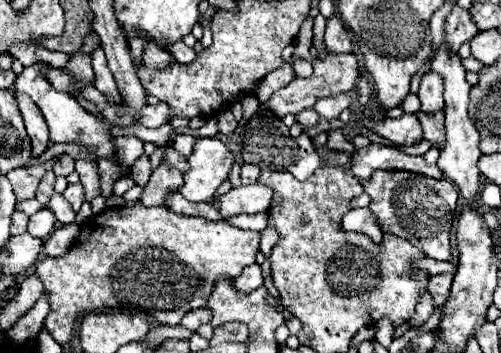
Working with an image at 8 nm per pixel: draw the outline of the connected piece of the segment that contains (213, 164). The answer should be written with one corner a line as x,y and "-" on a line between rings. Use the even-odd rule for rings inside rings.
199,138
195,142
193,154
189,156
189,172
183,176
185,184
181,186
181,194
191,202
209,202
215,194
215,190
229,180
229,172
235,164
233,152
219,140
219,138

